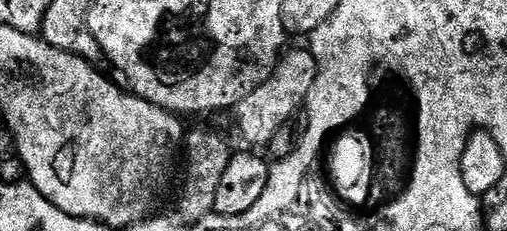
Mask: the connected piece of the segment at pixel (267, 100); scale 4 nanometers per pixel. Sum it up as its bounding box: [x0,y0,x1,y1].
[234,49,317,147]

